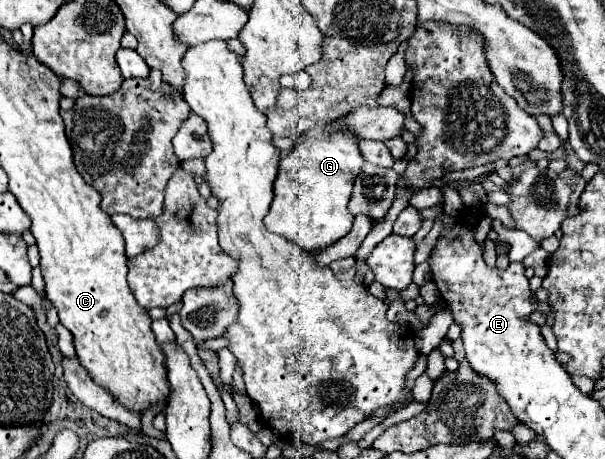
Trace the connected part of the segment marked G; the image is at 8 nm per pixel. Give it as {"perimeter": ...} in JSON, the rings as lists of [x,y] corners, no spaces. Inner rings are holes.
{"perimeter":[[[332,122],[316,124],[306,134],[300,134],[294,148],[282,156],[274,182],[274,200],[264,218],[270,232],[296,242],[306,252],[326,248],[350,232],[354,218],[348,214],[348,200],[364,164],[358,148],[360,138],[346,128],[330,130],[328,126]]]}

